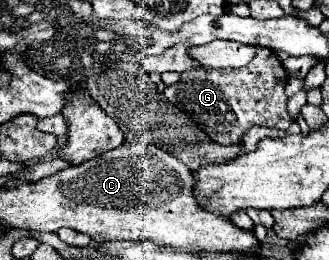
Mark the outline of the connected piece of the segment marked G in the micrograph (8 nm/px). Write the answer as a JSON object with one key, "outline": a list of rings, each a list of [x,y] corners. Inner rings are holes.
{"outline":[[[260,48],[252,64],[244,68],[196,68],[186,70],[180,80],[164,90],[164,96],[182,112],[186,112],[214,142],[240,144],[244,132],[252,126],[268,126],[288,130],[292,118],[288,114],[288,96],[284,86],[288,72],[282,68],[276,52]]]}

